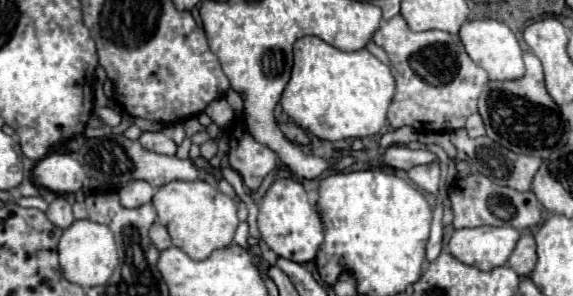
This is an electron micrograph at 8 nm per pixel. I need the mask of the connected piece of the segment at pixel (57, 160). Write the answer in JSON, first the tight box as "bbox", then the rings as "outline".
{"bbox":[32,152,84,194],"outline":[[[52,152],[34,166],[32,178],[38,186],[44,186],[52,192],[70,194],[82,188],[84,170],[72,154]]]}

